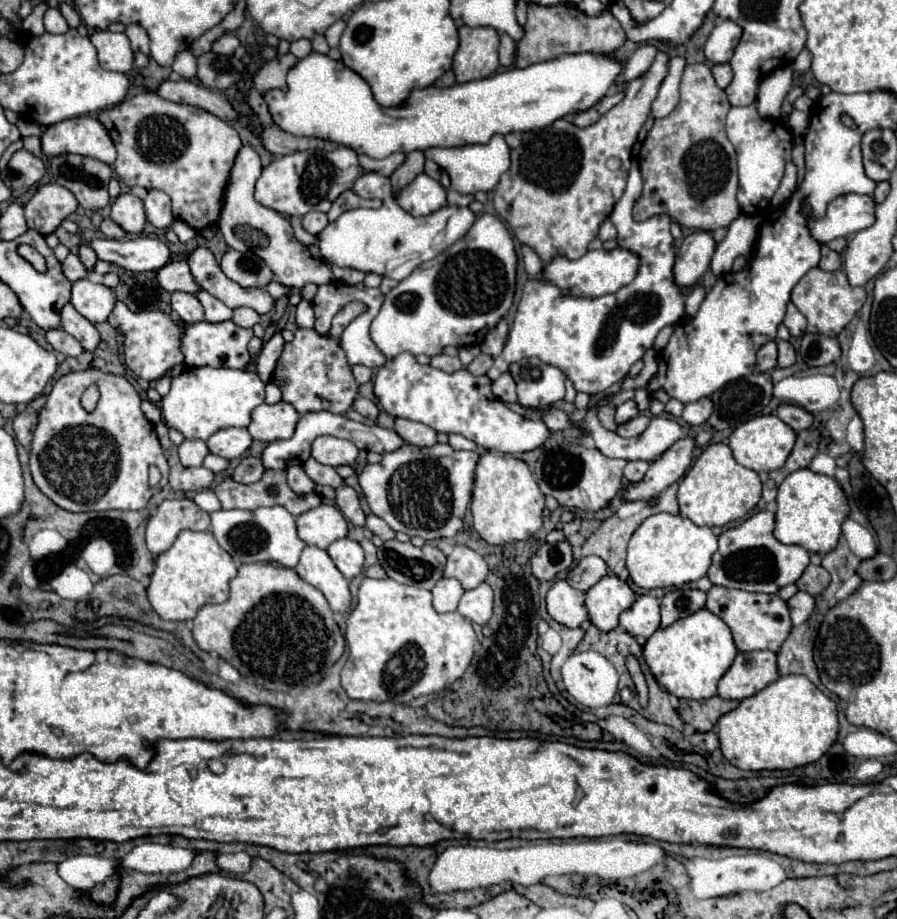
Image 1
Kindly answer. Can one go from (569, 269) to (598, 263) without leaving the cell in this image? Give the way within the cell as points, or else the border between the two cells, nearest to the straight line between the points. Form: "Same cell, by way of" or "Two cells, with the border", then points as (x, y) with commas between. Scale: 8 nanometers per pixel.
Same cell, by way of (585, 270)

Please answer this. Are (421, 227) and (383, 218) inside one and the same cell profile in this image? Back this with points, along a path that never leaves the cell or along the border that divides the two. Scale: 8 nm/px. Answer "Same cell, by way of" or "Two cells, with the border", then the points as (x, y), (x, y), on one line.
Same cell, by way of (402, 227)

